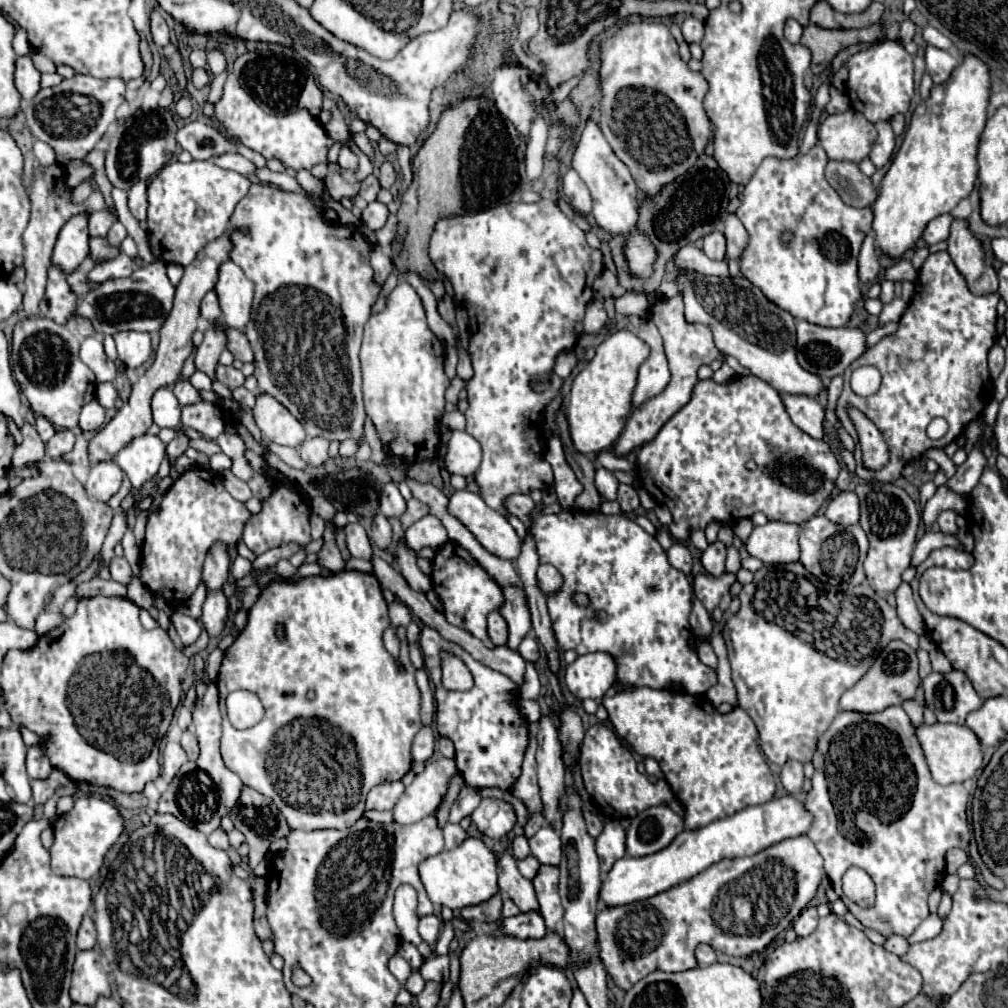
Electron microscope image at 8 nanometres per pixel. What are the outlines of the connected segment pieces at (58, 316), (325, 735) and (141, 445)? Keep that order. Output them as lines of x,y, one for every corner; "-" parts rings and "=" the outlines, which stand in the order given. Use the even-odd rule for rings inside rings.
59,266
49,268
49,280
47,290
43,296
43,302
39,306
39,314
45,318
51,318
59,324
65,324
75,310
75,294
71,294
65,272
=
341,570
331,576
301,578
299,582
271,582
261,590
259,600
249,610
247,626
225,652
217,678
221,712
225,712
227,694
239,688
255,692
265,708
265,718
249,730
233,728
227,716
223,716
221,754
225,766
233,770
245,786
271,796
291,830
345,830
353,826
365,812
367,792
381,782
401,780
411,768
411,744
423,726
419,718
421,692
415,684
415,668
409,660
405,628
397,628
401,654
395,660
383,646
383,632
387,626
387,602
377,578
373,574
-
277,622
283,622
287,628
283,642
275,636
-
289,802
315,806
315,810
321,812
311,812
=
143,434
139,438
133,438
125,448
121,448
115,456
115,462
125,472
125,476
131,482
131,494
137,498
143,484
149,482
163,460
165,444
159,440
159,436

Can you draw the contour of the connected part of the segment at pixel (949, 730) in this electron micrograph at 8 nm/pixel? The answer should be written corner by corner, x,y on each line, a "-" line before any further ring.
933,724
933,726
921,726
915,730
921,748
925,752
929,770
933,774
933,780
937,784
955,784
965,782
977,774
977,770
983,768
983,746
977,738
977,734
967,726
955,726
955,724

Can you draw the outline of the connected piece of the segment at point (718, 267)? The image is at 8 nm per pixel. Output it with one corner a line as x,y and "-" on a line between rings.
691,244
677,250
677,254
673,256
673,264
679,272
695,270
699,274
713,274
713,276
727,276
729,274
727,262
715,262
715,260
707,258
701,248
691,246

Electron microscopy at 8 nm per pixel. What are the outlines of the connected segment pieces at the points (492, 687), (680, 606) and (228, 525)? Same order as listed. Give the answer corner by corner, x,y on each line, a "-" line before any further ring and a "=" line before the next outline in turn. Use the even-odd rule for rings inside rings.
425,626
421,630
419,646
425,656
425,668
429,670
431,678
439,678
439,650
451,650
473,674
473,688
467,692
447,692
441,686
435,686
437,698
437,730
441,736
447,736
457,750
455,764
463,780
475,788
511,788
511,782
519,776
523,754
527,748
527,720
519,714
515,706
515,684
497,670
491,670
483,662
475,660
467,650
459,644
445,640
435,628
=
561,510
559,514
541,514
541,516
537,516
535,524
533,524
533,536
535,536
535,542
537,542
539,560
543,564
553,564
559,570
559,574
563,576
563,586
555,594
551,594
547,598
547,608
549,608
555,640
557,640
561,650
575,650
577,654
607,652
609,656
613,656
613,660
617,664
619,690
633,690
633,688
657,688
657,690
663,690
663,688
671,688
671,684
681,684
689,694
705,694
711,686
717,684
717,672
713,668
705,666
699,660
699,656
697,656
697,652
693,648
693,632
691,632
691,626
689,626
689,614
691,614
691,608
693,608
693,586
691,586
689,578
681,570
675,570
667,562
665,550
641,526
637,526
633,520
627,520
623,516
605,516
601,512
581,512
581,510
-
573,592
585,592
591,598
591,604
587,608
575,606
575,602
571,600
=
191,468
183,472
165,492
159,510
147,518
145,544
141,554
141,580
155,594
171,606
183,604
201,582
201,566
211,546
225,544
233,554
251,512
235,500
223,486
219,472
209,468

